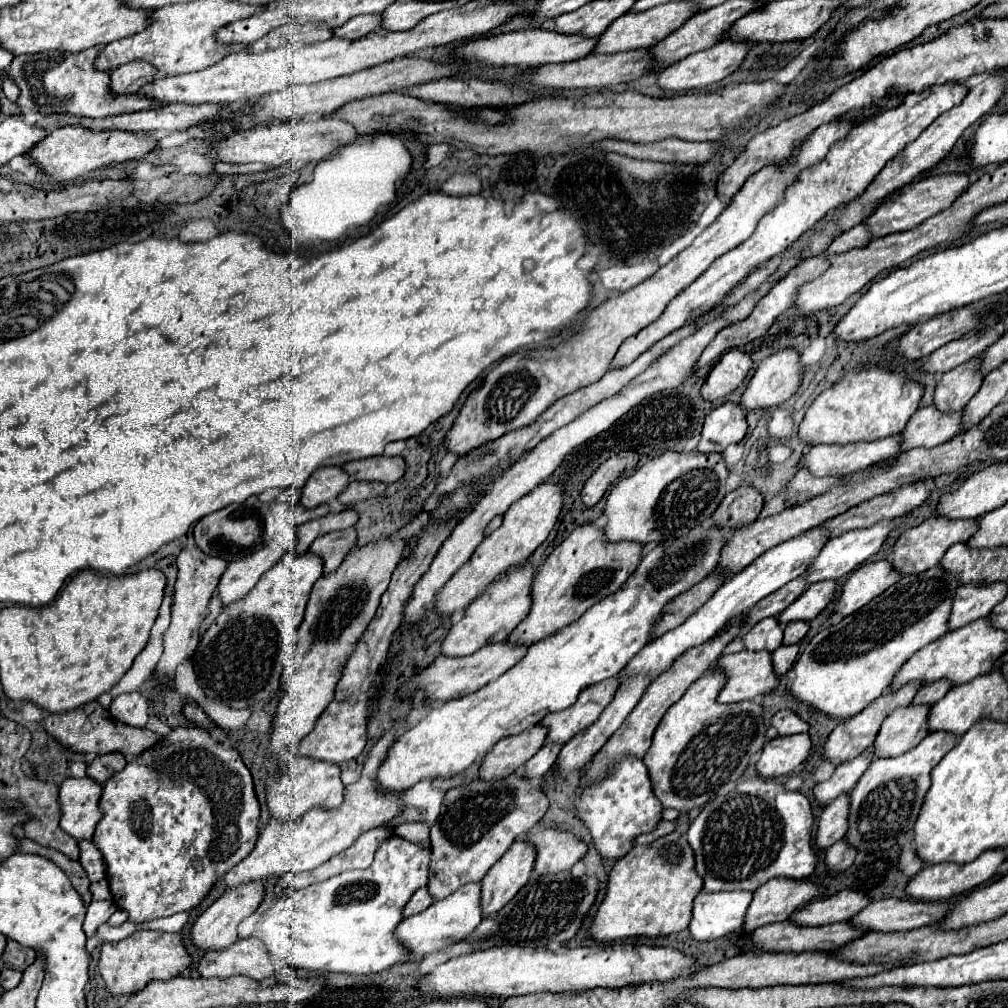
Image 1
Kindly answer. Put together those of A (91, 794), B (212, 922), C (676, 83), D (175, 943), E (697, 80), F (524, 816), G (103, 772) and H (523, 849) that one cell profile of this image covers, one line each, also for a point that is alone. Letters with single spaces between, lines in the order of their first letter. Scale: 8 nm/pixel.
A
B
C E
D
F
G
H

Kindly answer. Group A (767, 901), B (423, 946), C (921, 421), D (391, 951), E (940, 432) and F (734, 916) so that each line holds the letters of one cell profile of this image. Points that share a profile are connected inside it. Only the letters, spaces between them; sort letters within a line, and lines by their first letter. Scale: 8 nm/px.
A
B
C E
D
F

